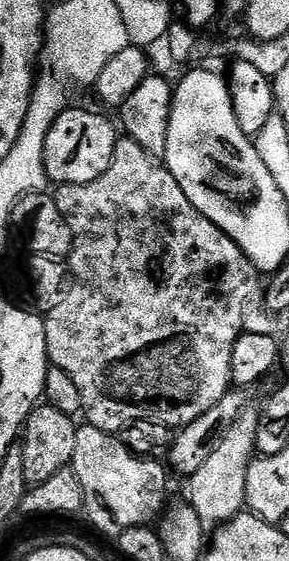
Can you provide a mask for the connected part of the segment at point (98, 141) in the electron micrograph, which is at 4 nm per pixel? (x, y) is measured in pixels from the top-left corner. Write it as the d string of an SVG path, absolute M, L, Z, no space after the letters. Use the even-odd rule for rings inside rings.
M67 108L52 124L52 132L48 132L48 140L44 140L44 164L46 176L51 183L58 186L68 184L89 184L100 176L112 164L114 149L120 134L102 114L93 114L90 110L74 110Z

